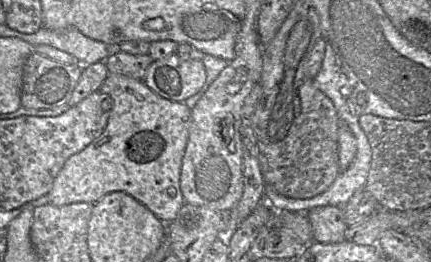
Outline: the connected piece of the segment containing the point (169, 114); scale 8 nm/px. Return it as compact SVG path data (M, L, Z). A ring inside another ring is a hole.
M109 74L99 90L109 95L114 102L107 126L97 139L66 160L51 190L46 194L49 204L54 206L80 202L95 204L108 193L123 191L146 206L165 224L170 223L185 204L180 187L180 175L189 136L191 109L184 102L171 101L159 96L144 81L121 74ZM169 187L175 188L174 197L168 194Z

